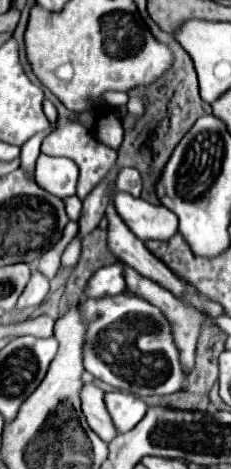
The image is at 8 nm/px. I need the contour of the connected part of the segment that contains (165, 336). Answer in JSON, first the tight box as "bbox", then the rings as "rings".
{"bbox":[79,293,185,397],"rings":[[[119,293],[113,297],[83,299],[79,311],[83,311],[83,321],[87,321],[83,367],[95,379],[141,397],[169,395],[183,389],[185,373],[173,343],[171,325],[155,305],[137,295]]]}

